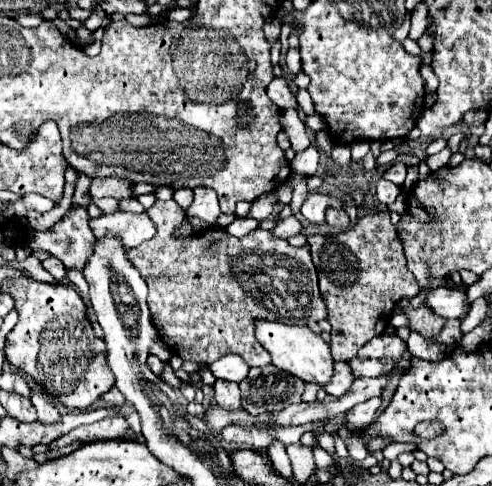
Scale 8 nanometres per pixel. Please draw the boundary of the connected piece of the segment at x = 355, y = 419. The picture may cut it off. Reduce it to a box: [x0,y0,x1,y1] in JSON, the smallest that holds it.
[345,397,381,429]

